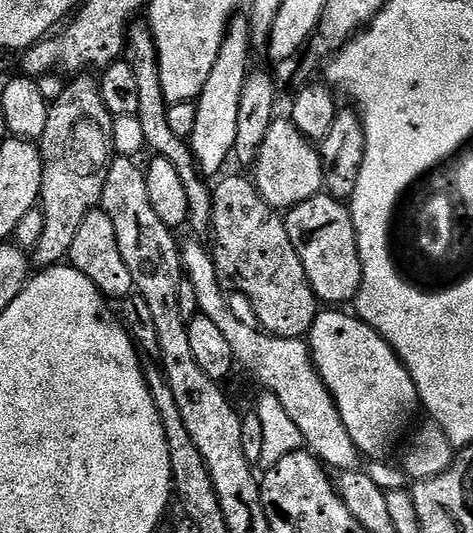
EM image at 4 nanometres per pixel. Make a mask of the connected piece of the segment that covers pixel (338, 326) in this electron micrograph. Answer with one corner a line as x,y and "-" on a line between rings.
346,310
319,311
310,327
308,343
314,365
330,387
355,444
367,444
374,452
388,451
390,443
405,430
414,407
420,404
418,387
394,347
371,324
365,324
357,315
349,316

